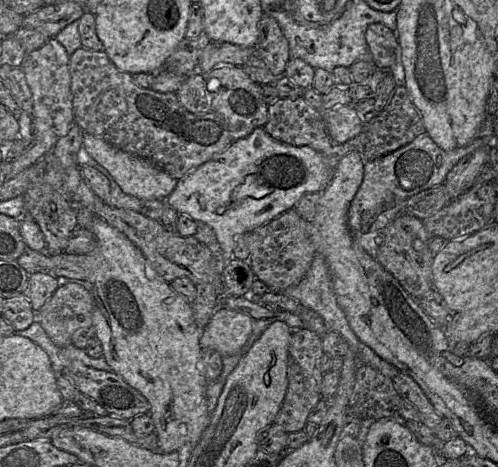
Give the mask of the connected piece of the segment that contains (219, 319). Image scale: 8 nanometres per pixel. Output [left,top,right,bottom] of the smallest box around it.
[200,307,253,357]

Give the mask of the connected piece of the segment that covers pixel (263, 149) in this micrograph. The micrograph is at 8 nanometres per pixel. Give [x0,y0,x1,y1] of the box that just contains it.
[166,127,333,266]

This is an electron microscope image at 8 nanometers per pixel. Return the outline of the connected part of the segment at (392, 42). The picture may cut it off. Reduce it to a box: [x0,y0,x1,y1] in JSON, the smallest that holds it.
[365,23,398,70]

